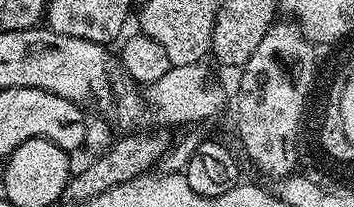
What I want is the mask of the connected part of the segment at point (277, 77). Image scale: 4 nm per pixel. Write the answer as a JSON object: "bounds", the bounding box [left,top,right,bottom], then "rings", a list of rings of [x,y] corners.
{"bounds":[238,22,316,179],"rings":[[[275,22],[272,25],[274,26],[274,31],[268,35],[266,41],[260,41],[259,46],[253,51],[252,57],[248,59],[248,63],[241,66],[240,69],[242,78],[238,81],[238,137],[242,140],[243,151],[254,160],[254,165],[260,172],[267,173],[268,176],[274,177],[273,179],[281,179],[290,176],[291,173],[299,168],[298,128],[302,125],[302,112],[306,109],[306,96],[309,95],[310,88],[314,85],[316,66],[312,64],[312,57],[310,57],[310,49],[308,49],[308,45],[300,39],[300,33],[298,33],[294,27],[290,27],[290,25],[277,25]]]}

